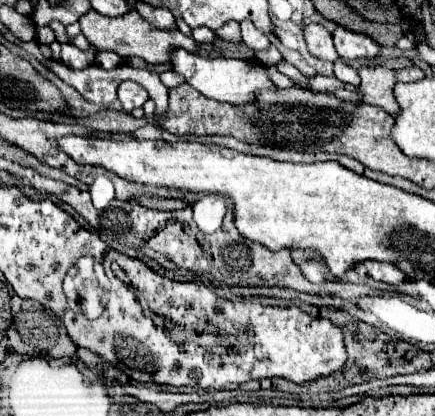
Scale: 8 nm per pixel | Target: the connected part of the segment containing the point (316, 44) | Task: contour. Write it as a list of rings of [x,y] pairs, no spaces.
[[[308,25],[304,27],[304,39],[308,43],[308,49],[314,57],[324,61],[336,61],[338,53],[332,43],[332,35],[322,25]]]

